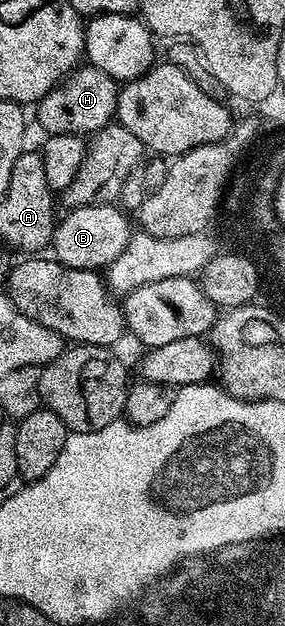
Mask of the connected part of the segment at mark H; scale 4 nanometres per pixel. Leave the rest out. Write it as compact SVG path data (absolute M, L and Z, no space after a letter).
M92 66L74 68L57 87L50 90L35 105L42 133L50 136L75 134L85 138L101 128L106 128L108 124L114 123L117 115L118 91L118 81L113 80L111 74L103 74L103 70Z

